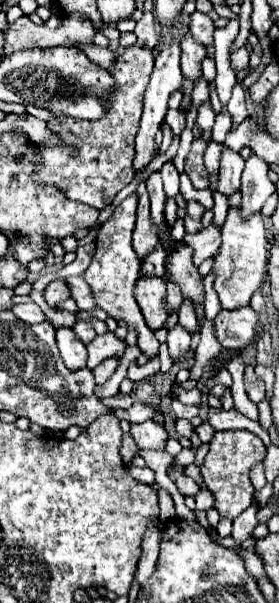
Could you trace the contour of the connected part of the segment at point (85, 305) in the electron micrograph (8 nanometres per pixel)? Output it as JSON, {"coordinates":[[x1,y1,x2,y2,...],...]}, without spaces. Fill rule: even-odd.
{"coordinates":[[81,275,69,277,67,279,67,287,69,287,69,293,75,299,75,303,77,303,79,309,93,311,97,307,95,301,93,301,93,297,91,297,91,289,89,289,89,285,85,283,85,279]]}

